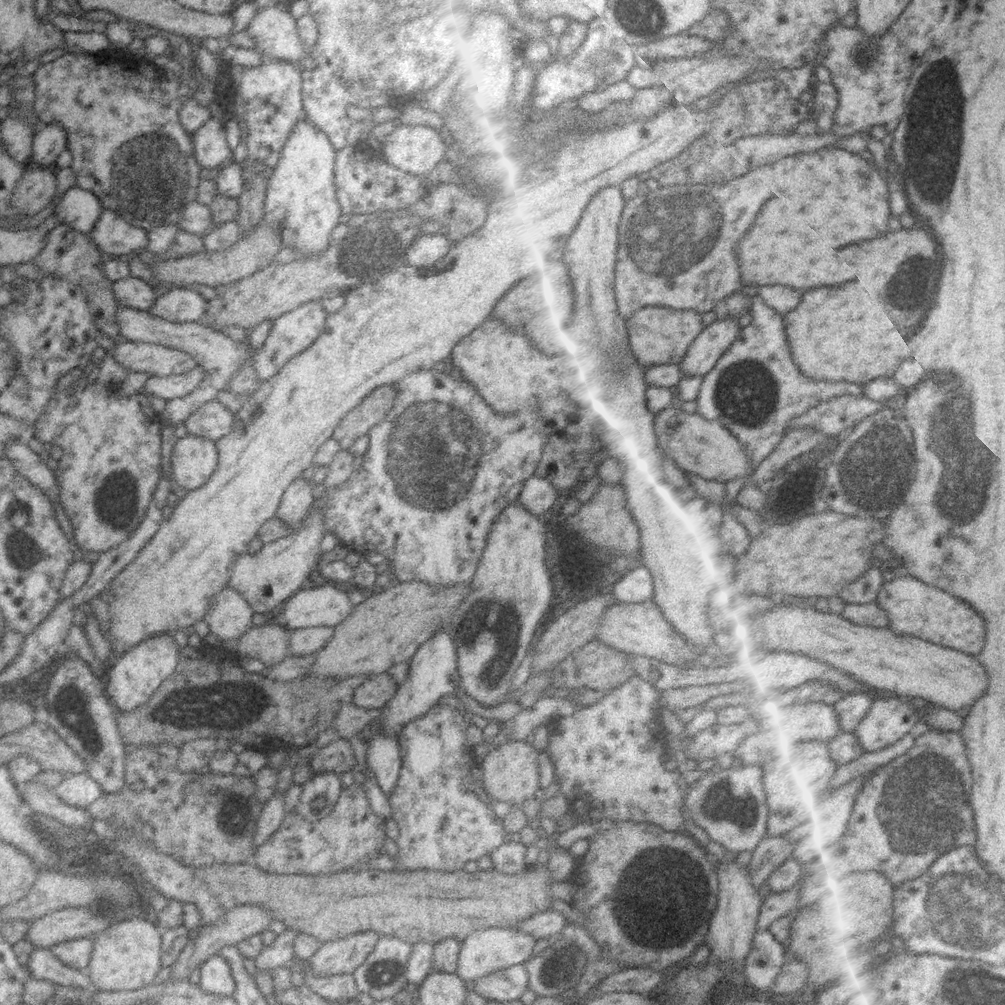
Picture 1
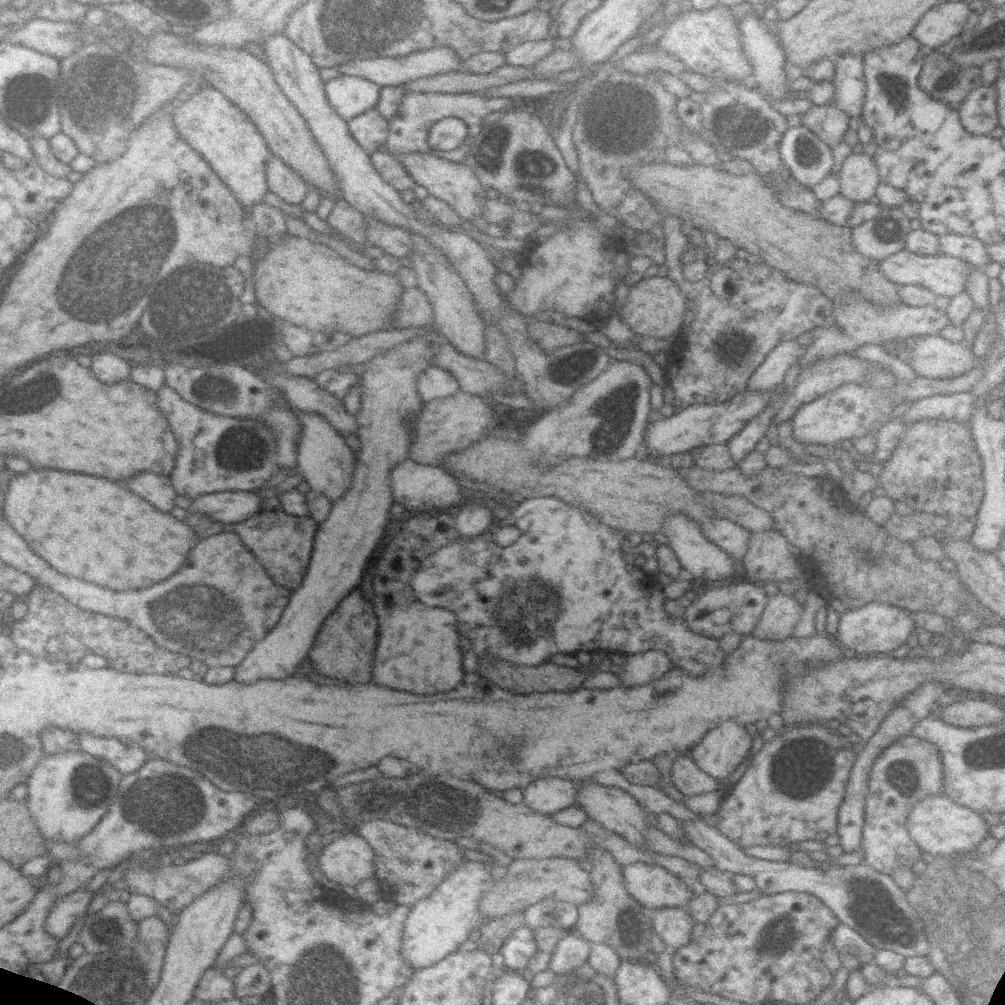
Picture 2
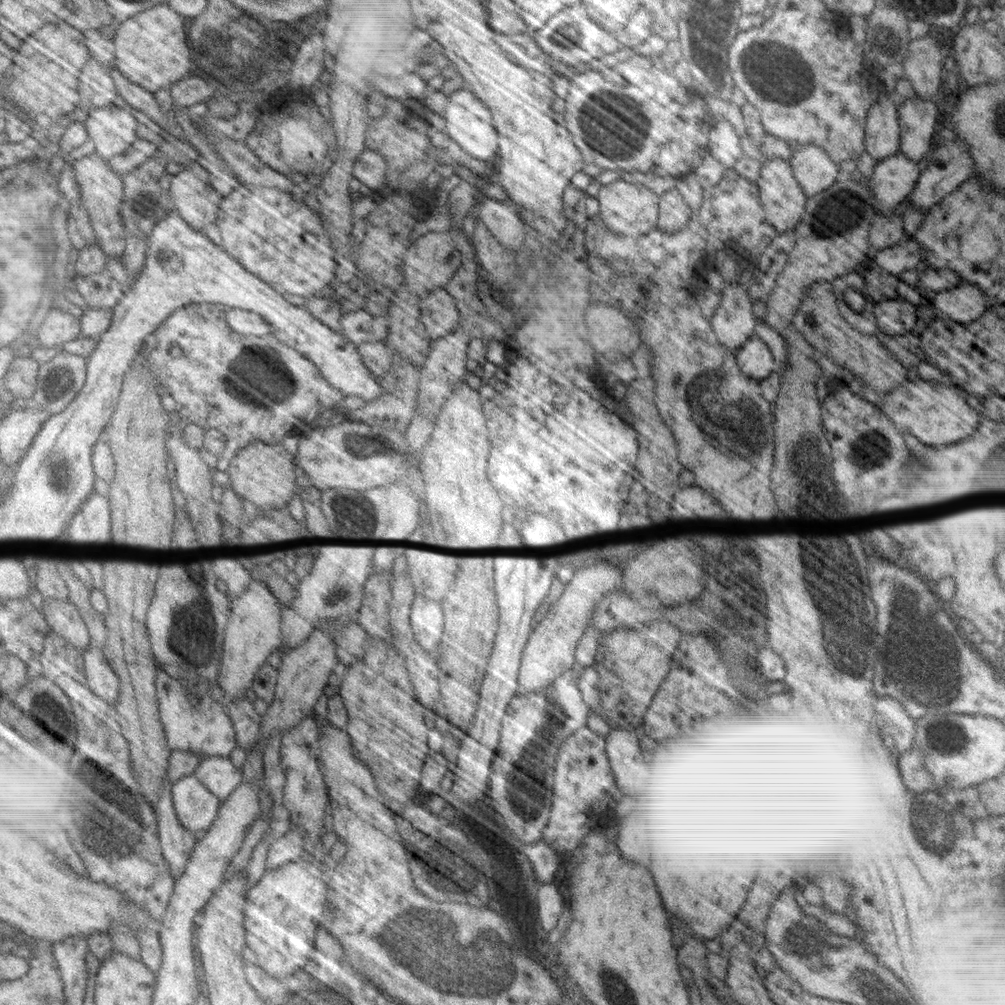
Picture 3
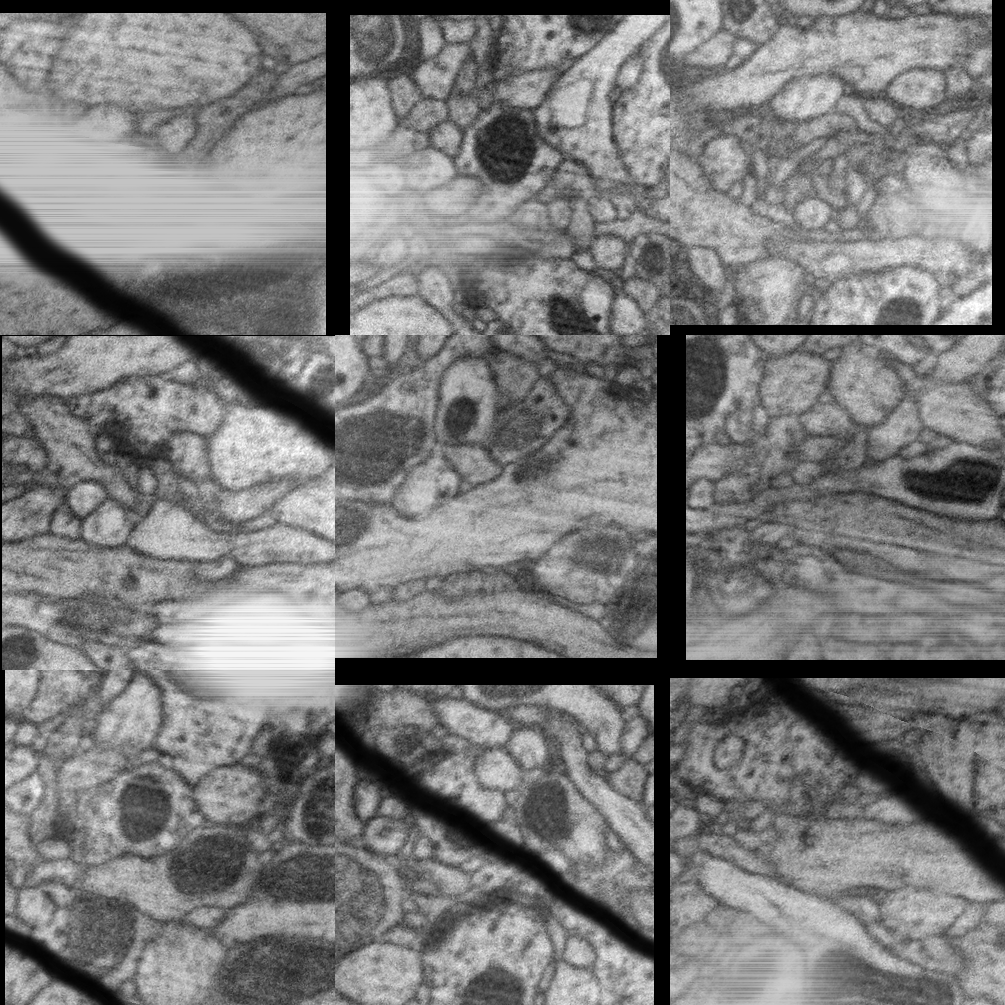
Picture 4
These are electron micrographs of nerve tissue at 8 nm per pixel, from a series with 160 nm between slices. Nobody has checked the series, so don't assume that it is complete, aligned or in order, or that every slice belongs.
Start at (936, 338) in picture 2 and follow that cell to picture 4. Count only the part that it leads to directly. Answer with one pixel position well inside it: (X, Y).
(526, 91)

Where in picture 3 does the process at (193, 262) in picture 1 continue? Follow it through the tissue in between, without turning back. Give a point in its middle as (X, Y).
(818, 320)

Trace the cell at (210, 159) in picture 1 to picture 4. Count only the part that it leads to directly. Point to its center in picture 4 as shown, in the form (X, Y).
(15, 686)

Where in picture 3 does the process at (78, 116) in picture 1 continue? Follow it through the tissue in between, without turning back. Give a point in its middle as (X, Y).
(992, 242)

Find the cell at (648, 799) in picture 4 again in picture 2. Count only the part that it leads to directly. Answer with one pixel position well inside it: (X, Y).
(519, 946)

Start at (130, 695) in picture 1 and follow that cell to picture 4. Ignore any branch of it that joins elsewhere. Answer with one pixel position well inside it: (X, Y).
(801, 99)

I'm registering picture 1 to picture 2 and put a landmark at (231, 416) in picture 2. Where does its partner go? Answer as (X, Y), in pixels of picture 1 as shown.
(779, 409)

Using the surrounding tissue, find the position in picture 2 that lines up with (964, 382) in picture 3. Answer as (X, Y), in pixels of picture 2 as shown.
(436, 980)

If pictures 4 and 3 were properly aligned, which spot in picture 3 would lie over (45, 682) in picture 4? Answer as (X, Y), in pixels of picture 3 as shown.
(970, 326)

